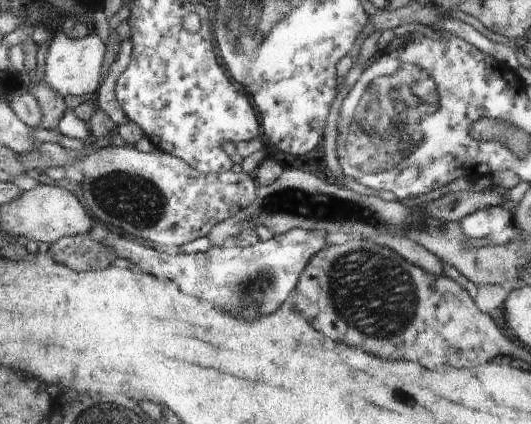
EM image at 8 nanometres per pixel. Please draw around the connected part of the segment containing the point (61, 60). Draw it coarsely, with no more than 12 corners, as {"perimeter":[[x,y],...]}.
{"perimeter":[[93,28],[55,34],[46,83],[63,98],[95,95],[105,45]]}

